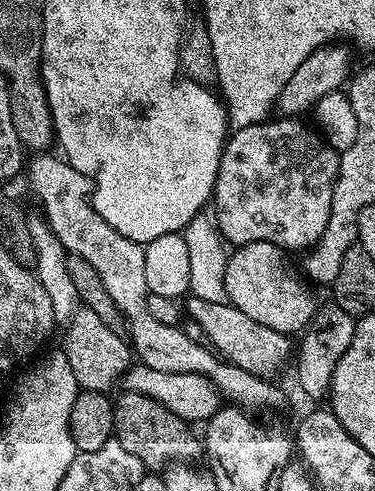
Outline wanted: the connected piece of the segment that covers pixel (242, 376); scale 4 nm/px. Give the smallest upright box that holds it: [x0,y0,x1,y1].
[25,155,283,410]

